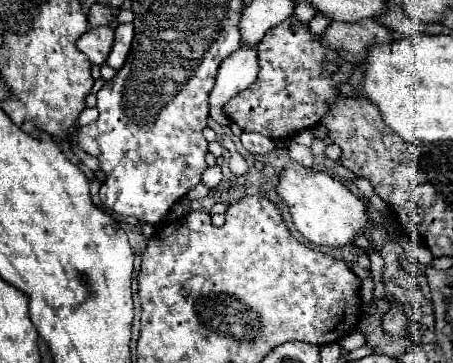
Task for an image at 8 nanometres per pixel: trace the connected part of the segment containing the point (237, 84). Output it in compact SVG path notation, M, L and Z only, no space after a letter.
M242 45L238 51L234 51L230 57L226 57L218 69L216 85L210 93L210 117L222 125L228 127L230 119L224 113L224 103L230 101L234 95L248 89L258 75L258 53L256 47Z

